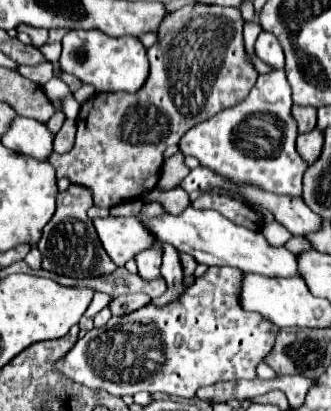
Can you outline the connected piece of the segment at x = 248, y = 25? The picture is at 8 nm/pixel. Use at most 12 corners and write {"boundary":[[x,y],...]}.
{"boundary":[[244,20],[244,47],[255,54],[254,45],[261,31],[257,23]]}

